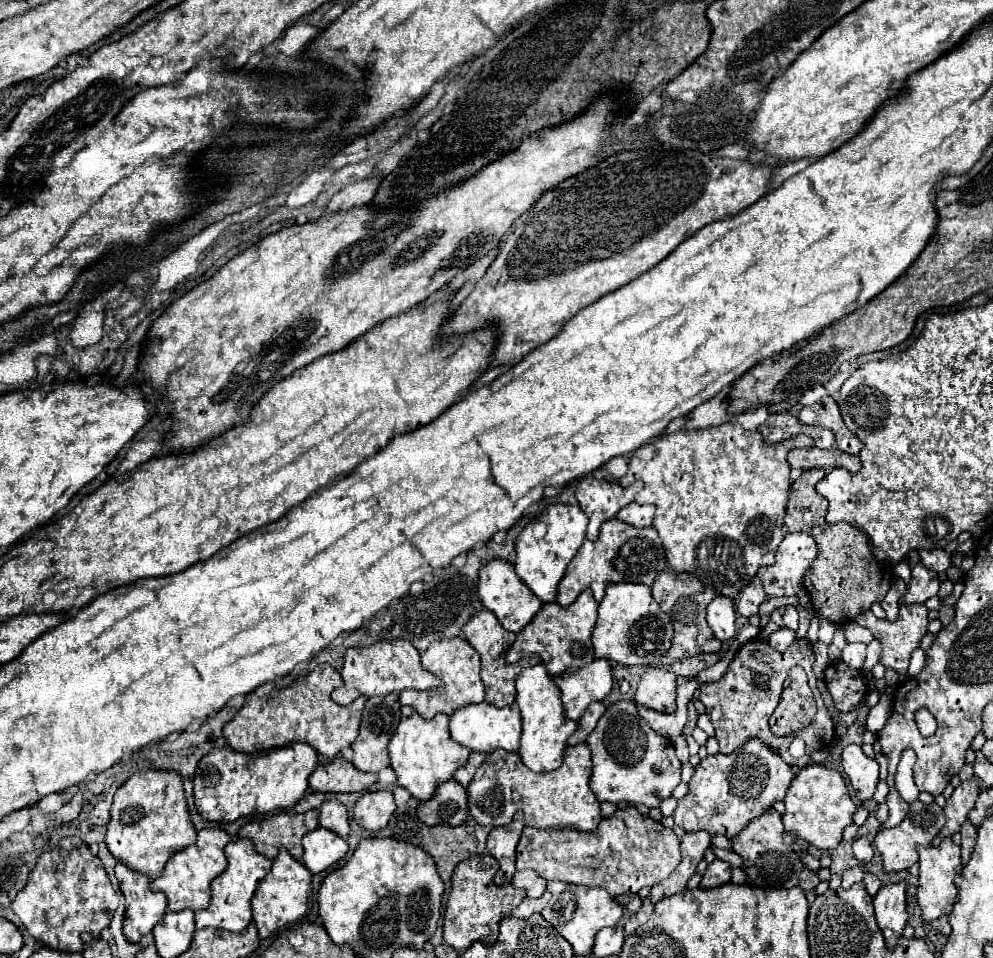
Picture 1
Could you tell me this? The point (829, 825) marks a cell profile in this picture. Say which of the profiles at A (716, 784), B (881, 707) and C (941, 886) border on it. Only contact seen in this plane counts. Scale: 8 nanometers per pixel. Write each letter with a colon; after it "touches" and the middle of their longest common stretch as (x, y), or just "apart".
A: touches (788, 788)
B: apart
C: apart

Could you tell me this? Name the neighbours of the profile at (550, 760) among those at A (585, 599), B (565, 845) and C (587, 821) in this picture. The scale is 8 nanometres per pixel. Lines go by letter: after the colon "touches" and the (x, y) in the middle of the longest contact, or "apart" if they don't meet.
A: touches (547, 669)
B: apart
C: touches (541, 771)

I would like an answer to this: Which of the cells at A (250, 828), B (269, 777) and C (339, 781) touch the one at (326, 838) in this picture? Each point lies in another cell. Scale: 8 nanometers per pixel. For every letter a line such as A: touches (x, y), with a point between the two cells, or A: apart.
A: touches (301, 842)
B: apart
C: apart

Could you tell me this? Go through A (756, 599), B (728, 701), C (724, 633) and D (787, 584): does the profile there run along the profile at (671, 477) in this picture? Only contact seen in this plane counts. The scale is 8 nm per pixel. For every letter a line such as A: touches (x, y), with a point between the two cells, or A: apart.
A: touches (744, 586)
B: apart
C: touches (726, 596)
D: touches (781, 540)

